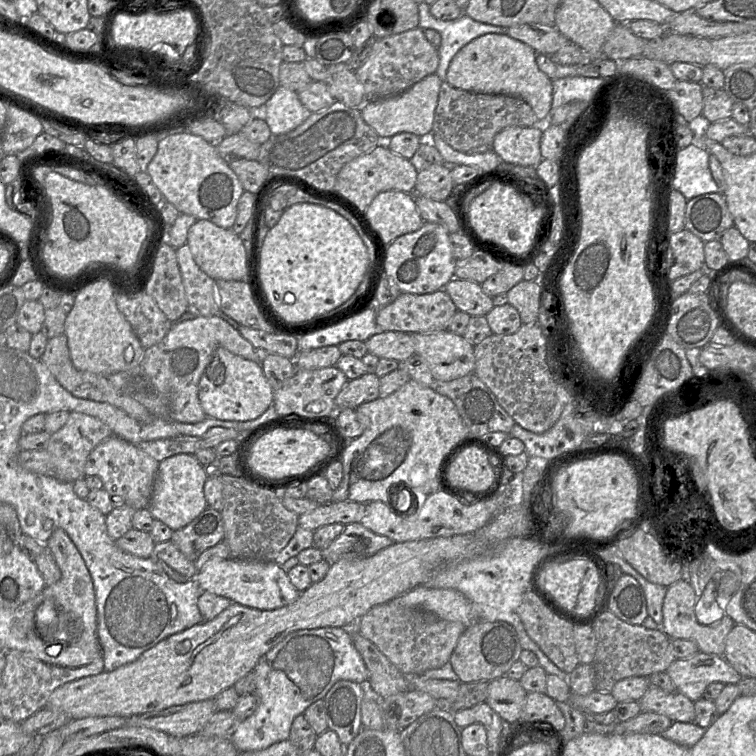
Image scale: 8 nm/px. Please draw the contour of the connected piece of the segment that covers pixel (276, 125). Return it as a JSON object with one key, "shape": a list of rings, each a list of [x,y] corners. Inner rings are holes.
{"shape":[[[280,85],[259,109],[256,117],[268,124],[272,135],[281,135],[297,128],[310,115],[311,112],[303,106],[297,92]]]}

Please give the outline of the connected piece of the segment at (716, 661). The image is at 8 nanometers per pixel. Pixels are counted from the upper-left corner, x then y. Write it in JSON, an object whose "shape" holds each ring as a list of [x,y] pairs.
{"shape":[[[697,652],[689,658],[676,659],[665,671],[679,693],[695,702],[713,682],[737,684],[742,676],[723,656]]]}

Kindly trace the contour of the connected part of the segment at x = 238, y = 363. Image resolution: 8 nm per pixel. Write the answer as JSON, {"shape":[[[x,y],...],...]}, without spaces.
{"shape":[[[218,347],[201,375],[198,396],[207,417],[225,421],[248,421],[262,415],[273,404],[274,390],[264,376],[261,363],[247,360]]]}

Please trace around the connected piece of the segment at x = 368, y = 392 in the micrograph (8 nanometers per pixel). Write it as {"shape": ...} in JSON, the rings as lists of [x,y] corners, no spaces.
{"shape":[[[365,373],[348,380],[336,396],[336,412],[339,409],[356,409],[359,405],[380,397],[380,378],[375,373]]]}

